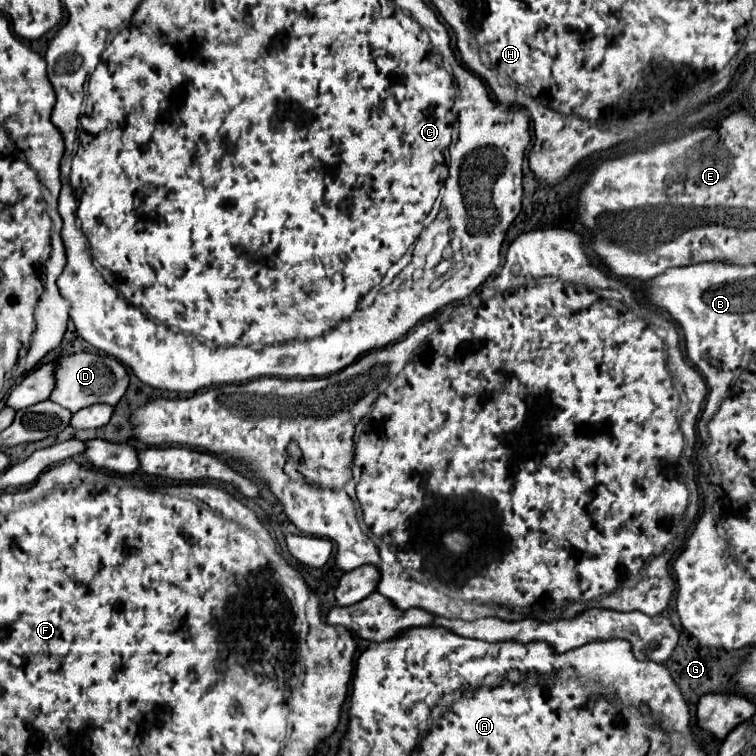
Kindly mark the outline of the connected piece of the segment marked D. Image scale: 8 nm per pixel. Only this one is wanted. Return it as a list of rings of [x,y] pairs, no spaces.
[[[77,352],[77,354],[65,354],[57,358],[55,362],[55,388],[51,392],[49,400],[55,400],[55,404],[61,404],[63,408],[77,412],[85,406],[93,404],[111,404],[115,406],[121,396],[125,394],[129,384],[129,376],[125,366],[107,354],[93,354],[93,352]]]

